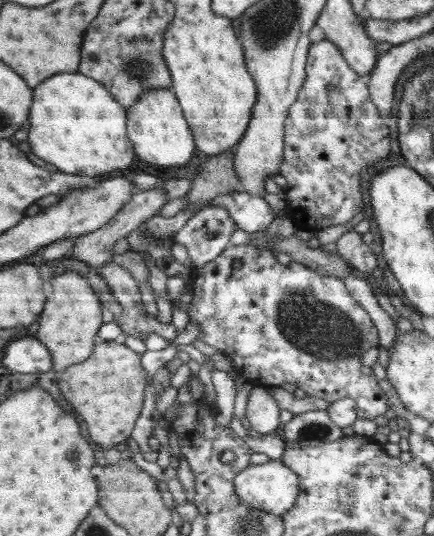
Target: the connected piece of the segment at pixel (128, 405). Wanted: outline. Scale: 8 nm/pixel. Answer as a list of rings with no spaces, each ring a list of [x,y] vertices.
[[[99,343],[86,362],[66,368],[57,378],[61,396],[77,410],[87,424],[89,438],[103,450],[115,448],[119,442],[125,443],[141,414],[147,374],[139,364],[139,355],[125,343]]]

